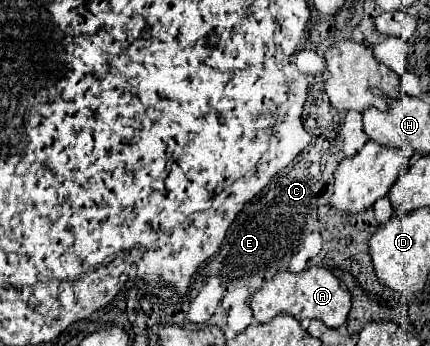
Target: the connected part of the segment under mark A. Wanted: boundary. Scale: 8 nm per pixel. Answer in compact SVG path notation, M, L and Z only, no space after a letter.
M309 267L301 273L279 271L271 279L267 279L261 289L257 289L251 297L253 317L259 323L271 321L279 313L289 313L295 319L321 319L327 327L341 327L347 321L347 313L351 309L351 295L339 279L325 267Z

